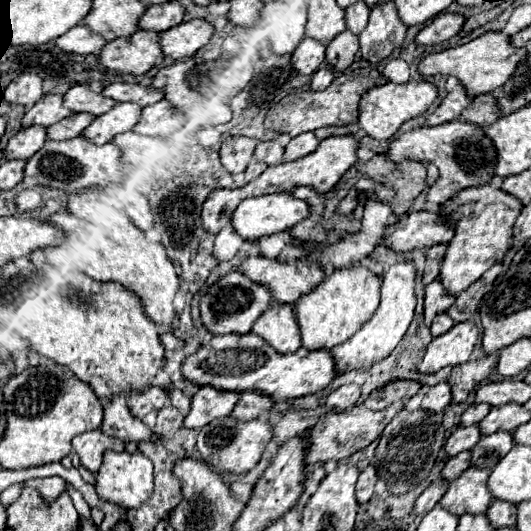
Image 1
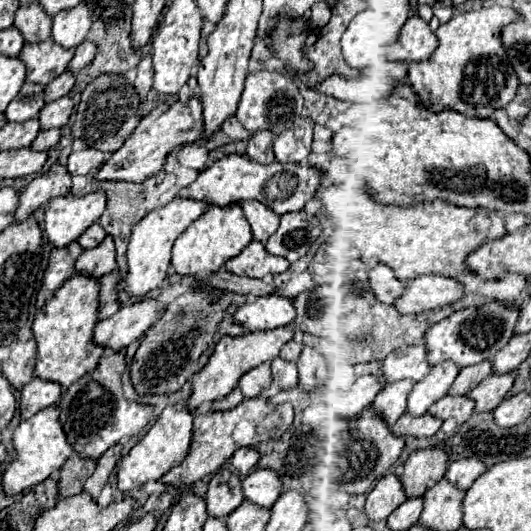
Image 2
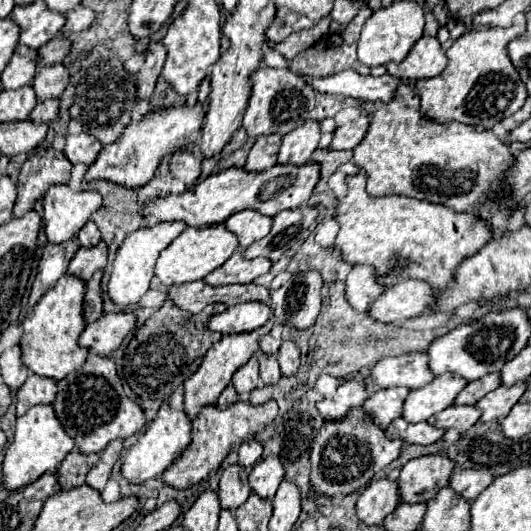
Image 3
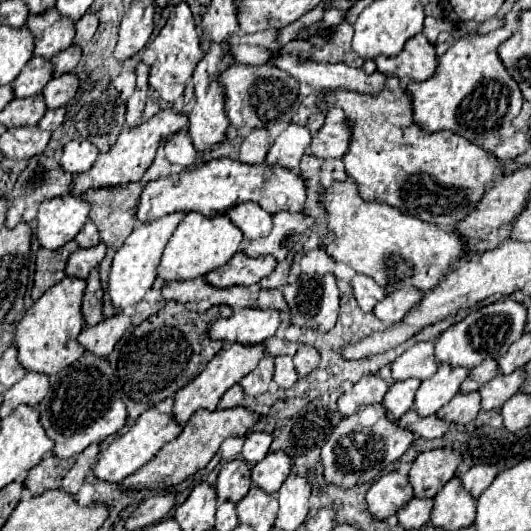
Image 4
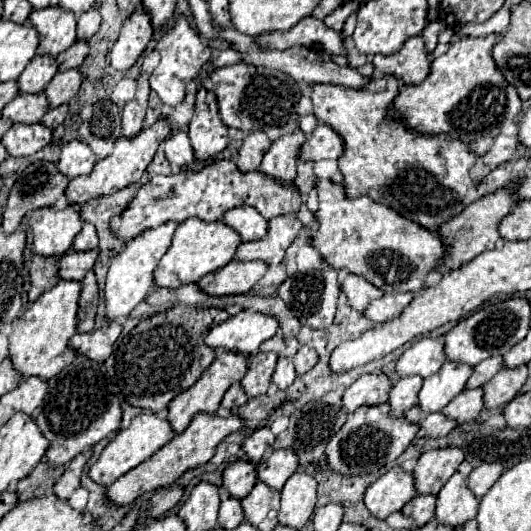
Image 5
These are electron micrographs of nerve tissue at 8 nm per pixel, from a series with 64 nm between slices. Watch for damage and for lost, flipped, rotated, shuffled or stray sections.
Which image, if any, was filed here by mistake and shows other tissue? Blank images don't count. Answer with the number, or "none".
none

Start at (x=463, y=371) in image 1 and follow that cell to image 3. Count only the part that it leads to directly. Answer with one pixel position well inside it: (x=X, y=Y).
(x=43, y=169)

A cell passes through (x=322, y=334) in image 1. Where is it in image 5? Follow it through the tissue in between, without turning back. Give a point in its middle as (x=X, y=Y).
(x=199, y=247)

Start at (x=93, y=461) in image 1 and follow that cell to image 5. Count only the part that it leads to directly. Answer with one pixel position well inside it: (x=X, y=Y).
(x=413, y=65)

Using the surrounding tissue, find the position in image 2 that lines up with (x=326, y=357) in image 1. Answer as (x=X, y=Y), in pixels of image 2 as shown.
(x=221, y=194)

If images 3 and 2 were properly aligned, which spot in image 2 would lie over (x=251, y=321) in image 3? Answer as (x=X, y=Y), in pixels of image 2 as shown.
(x=268, y=323)

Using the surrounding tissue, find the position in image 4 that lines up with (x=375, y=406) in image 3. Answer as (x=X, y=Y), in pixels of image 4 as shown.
(x=387, y=403)

